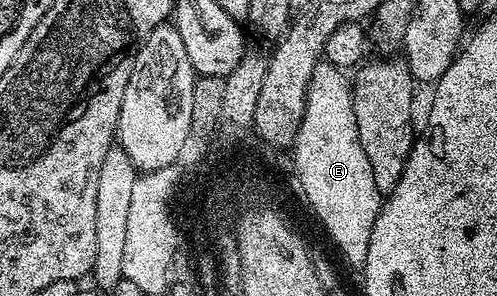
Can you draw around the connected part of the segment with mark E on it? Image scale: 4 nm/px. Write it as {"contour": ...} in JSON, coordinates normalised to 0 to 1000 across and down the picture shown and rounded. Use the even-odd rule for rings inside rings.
{"contour":[[[640,206],[620,284],[616,361],[598,530],[608,625],[688,841],[720,882],[734,858],[738,791],[773,669],[748,608],[740,527],[732,527],[732,500],[724,500],[712,321],[698,253],[664,209]]]}

